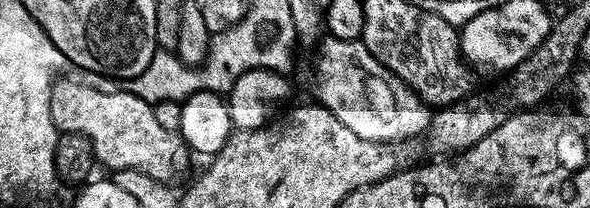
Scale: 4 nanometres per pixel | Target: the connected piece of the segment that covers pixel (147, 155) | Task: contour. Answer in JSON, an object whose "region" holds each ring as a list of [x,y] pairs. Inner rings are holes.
{"region":[[[80,78],[61,79],[54,82],[51,89],[51,121],[57,126],[58,132],[83,133],[91,141],[93,146],[93,158],[98,164],[101,163],[113,171],[123,169],[139,169],[159,181],[172,184],[189,167],[191,152],[185,145],[185,140],[176,131],[163,129],[159,121],[155,121],[153,105],[140,100],[127,92],[101,93],[81,83]]]}

